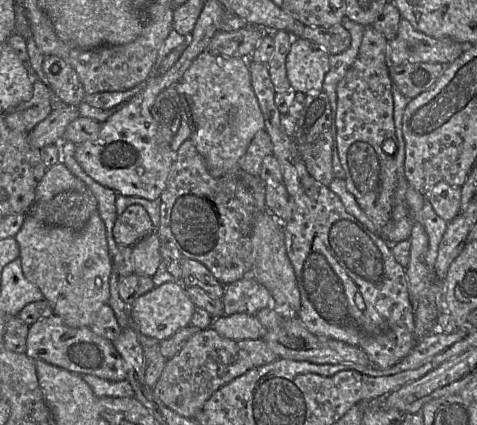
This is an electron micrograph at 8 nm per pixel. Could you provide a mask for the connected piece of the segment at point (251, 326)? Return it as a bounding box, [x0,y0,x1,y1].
[211,313,267,340]

